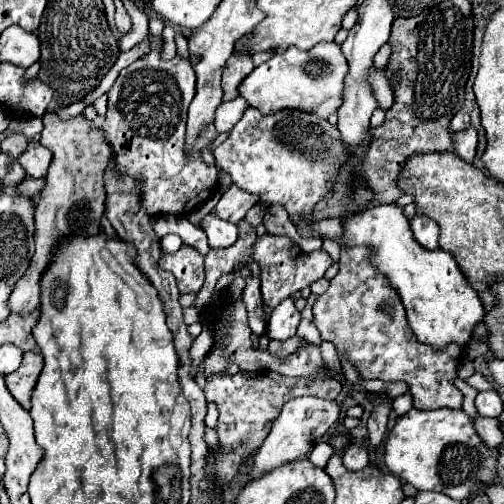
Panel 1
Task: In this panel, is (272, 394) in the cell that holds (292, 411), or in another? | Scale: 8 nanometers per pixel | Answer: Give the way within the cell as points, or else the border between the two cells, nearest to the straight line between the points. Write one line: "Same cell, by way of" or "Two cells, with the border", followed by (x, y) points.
Two cells, with the border (249, 463), (251, 458), (253, 458), (253, 454), (262, 446), (264, 439), (270, 432), (272, 423), (288, 401), (303, 396), (336, 400)

